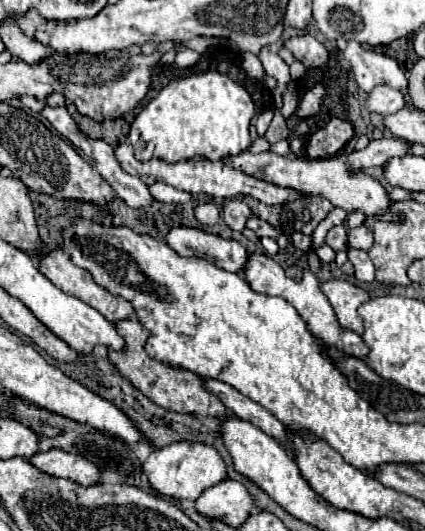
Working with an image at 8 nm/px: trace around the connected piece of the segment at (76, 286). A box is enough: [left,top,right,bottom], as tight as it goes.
[38,248,134,322]

